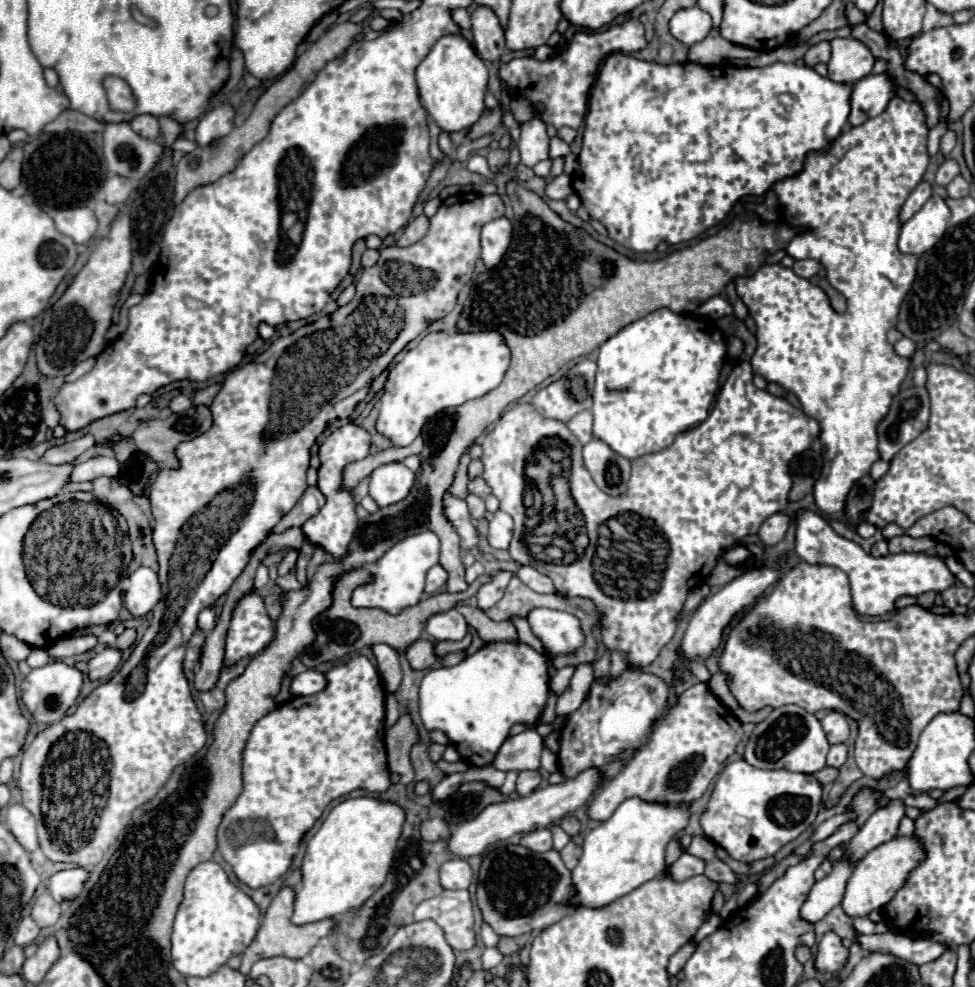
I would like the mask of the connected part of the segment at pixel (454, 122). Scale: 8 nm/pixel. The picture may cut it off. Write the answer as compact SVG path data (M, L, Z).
M460 33L444 35L434 43L430 53L416 69L416 83L424 109L446 133L474 125L484 111L488 69L484 61L476 55L472 43Z

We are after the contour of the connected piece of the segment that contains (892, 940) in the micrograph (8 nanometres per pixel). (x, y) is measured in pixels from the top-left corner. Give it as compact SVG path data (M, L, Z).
M888 931L882 935L864 935L856 933L854 943L868 951L878 951L878 953L888 953L898 959L904 959L908 963L920 965L936 959L936 955L942 955L948 947L942 943L932 943L930 939L924 937L914 937L904 931Z

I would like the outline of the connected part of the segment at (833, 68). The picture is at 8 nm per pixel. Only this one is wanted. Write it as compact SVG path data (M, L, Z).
M854 37L832 41L832 57L828 61L828 73L832 81L856 83L872 71L872 65L874 55L862 41Z

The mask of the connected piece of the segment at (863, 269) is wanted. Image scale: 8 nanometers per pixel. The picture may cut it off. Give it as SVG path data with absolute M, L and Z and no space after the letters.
M894 97L882 115L840 133L824 151L808 153L800 173L772 185L772 191L784 209L784 223L790 227L804 227L802 233L796 233L788 243L786 253L794 259L818 259L826 269L830 285L838 287L846 297L846 313L836 313L828 295L818 285L798 277L780 263L762 265L756 275L736 279L736 291L756 321L758 345L750 359L754 373L792 391L800 401L802 411L820 423L824 467L822 481L814 483L814 499L818 513L838 521L844 517L844 503L852 485L868 475L872 463L880 459L876 423L886 415L892 397L898 393L910 367L908 359L894 353L894 347L886 341L886 333L896 325L900 303L916 279L918 257L900 253L898 249L898 215L908 193L922 181L928 167L930 155L926 141L928 127L922 105Z

